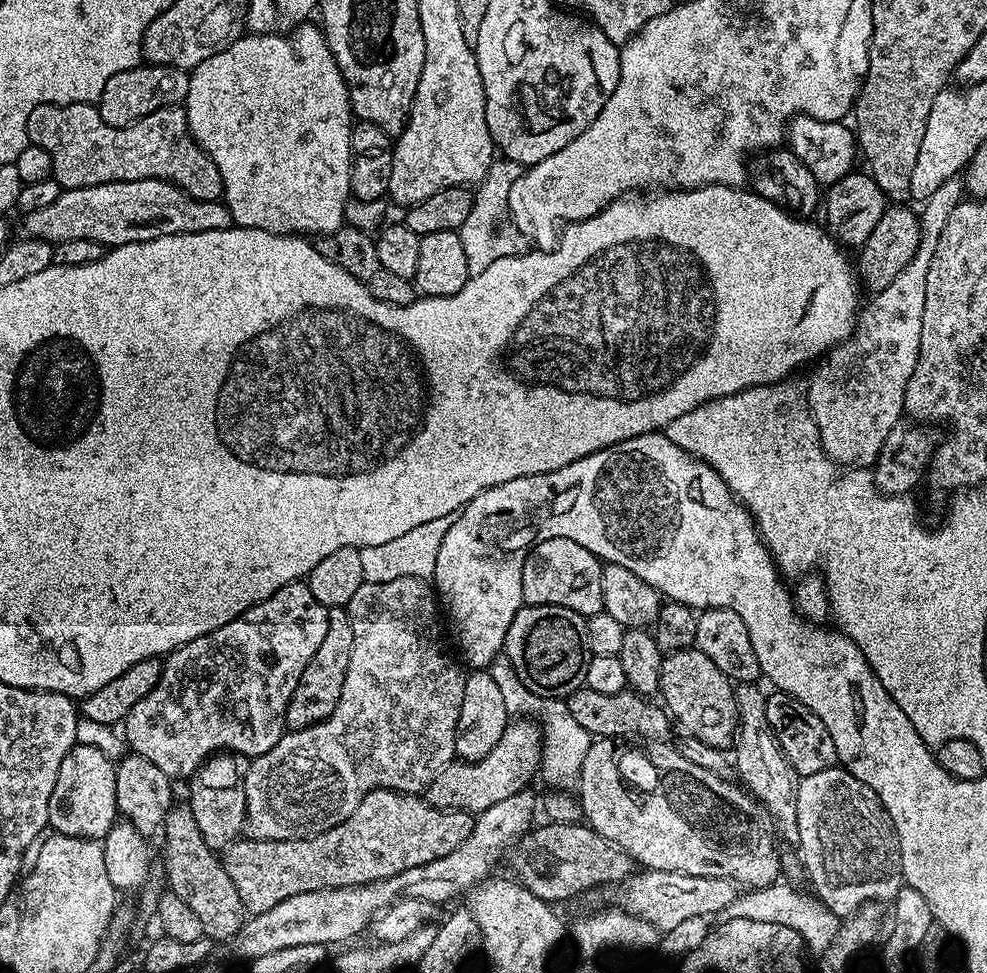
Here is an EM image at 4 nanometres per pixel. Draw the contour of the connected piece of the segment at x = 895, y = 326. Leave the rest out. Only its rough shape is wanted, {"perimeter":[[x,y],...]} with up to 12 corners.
{"perimeter":[[965,196],[918,212],[914,258],[811,369],[837,465],[875,465],[905,415],[938,238]]}

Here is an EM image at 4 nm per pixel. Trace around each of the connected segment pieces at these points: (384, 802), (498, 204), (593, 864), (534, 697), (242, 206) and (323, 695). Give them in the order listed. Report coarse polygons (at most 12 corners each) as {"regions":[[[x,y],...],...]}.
{"regions":[[[379,788],[322,834],[241,838],[245,913],[458,850],[473,813]],[[493,159],[458,230],[469,276],[523,256],[508,214],[525,165]],[[544,822],[515,848],[549,902],[627,880],[632,856],[584,822]],[[510,658],[492,663],[509,717],[540,726],[540,772],[572,786],[593,737],[563,699],[526,690]],[[315,23],[191,69],[237,228],[345,227],[354,113]],[[329,608],[326,638],[286,706],[289,729],[322,722],[338,706],[354,626]]]}

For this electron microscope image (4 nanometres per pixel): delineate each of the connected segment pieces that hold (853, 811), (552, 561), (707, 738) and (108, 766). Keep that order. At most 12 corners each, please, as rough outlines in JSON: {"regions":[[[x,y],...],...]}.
{"regions":[[[842,766],[797,781],[797,847],[838,918],[895,899],[903,852]],[[570,538],[536,544],[520,575],[525,605],[604,611],[604,564]],[[695,646],[667,653],[665,709],[710,747],[733,745],[735,687]],[[75,744],[58,766],[48,828],[103,841],[116,764]]]}

